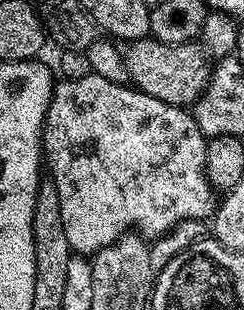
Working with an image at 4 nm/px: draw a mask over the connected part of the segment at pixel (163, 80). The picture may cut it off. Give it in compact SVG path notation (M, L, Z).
M146 38L132 41L123 53L129 75L128 83L138 92L159 98L159 102L192 106L209 85L211 57L200 43L168 44Z

